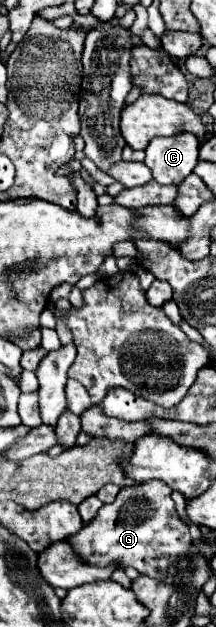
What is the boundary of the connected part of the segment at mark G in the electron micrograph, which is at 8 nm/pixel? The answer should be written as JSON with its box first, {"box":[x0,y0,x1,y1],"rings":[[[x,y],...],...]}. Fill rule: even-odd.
{"box":[66,481,192,581],"rings":[[[144,481],[120,489],[116,501],[102,505],[98,517],[94,517],[90,525],[84,525],[74,537],[68,537],[66,543],[72,545],[82,563],[96,567],[134,567],[142,575],[166,581],[170,569],[186,557],[184,551],[192,545],[188,527],[180,521],[170,493],[172,489],[162,481]],[[150,545],[158,549],[150,551]],[[156,551],[164,551],[166,555],[156,555]],[[84,553],[90,553],[90,557],[84,557]]]}

